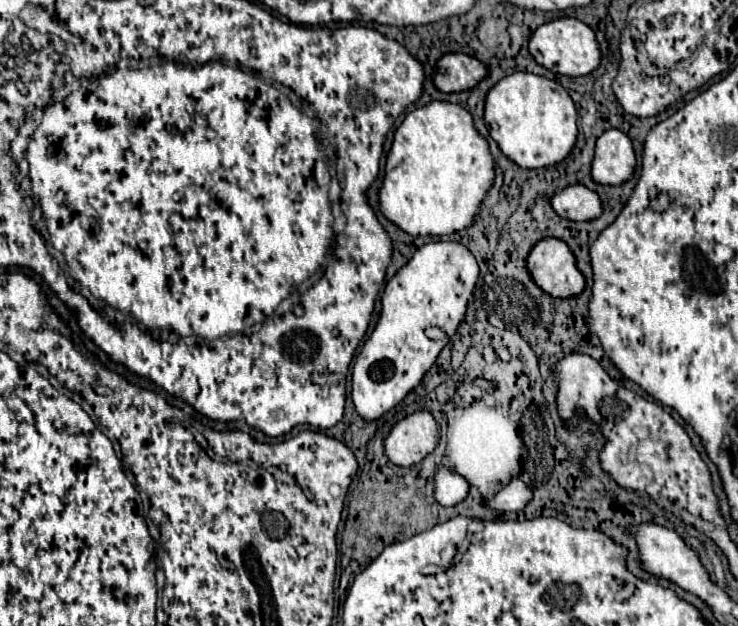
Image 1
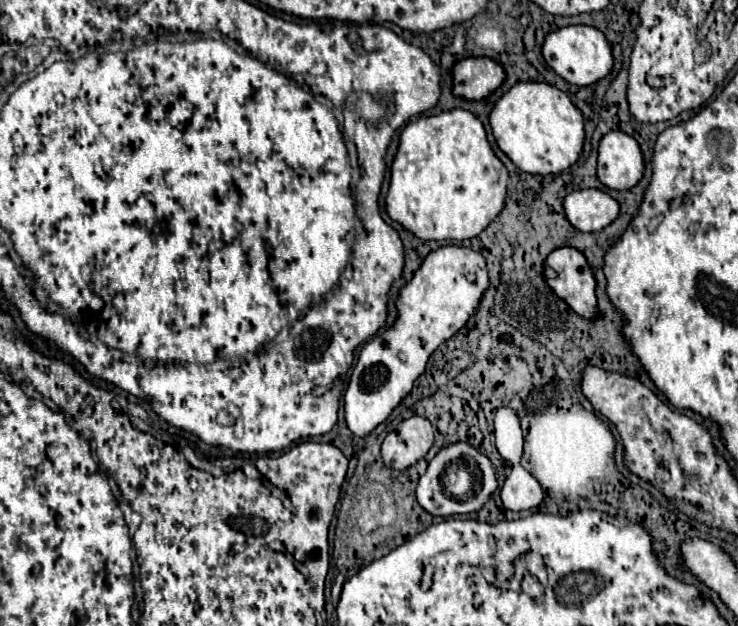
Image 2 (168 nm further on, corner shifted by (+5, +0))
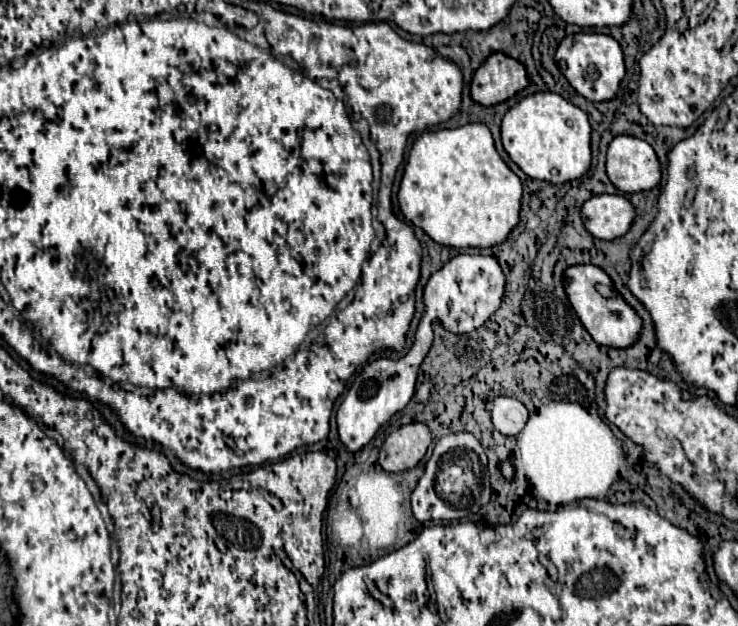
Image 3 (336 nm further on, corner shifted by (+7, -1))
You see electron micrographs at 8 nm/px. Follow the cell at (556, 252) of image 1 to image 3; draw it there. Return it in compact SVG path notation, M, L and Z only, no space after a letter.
M592 264L590 266L570 266L570 270L566 270L566 276L570 280L566 284L570 304L574 312L578 314L578 318L582 320L584 328L590 332L590 336L598 344L610 346L610 348L628 348L638 340L642 332L640 316L620 294L616 294L610 276L602 268L592 266Z

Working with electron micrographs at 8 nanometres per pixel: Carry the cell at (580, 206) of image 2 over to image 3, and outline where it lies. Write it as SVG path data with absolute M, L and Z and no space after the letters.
M600 194L584 202L582 218L586 230L592 236L602 240L614 240L630 230L636 218L636 210L626 196Z

